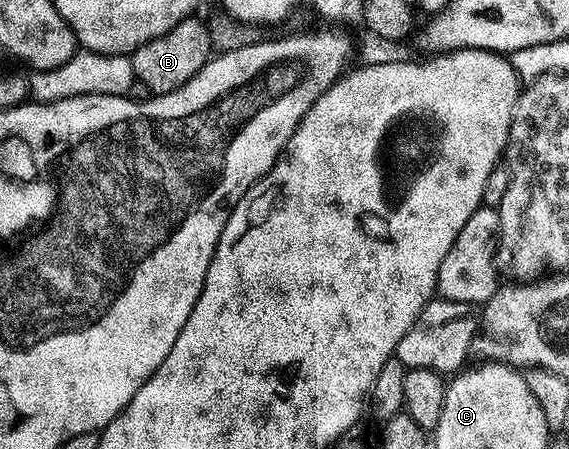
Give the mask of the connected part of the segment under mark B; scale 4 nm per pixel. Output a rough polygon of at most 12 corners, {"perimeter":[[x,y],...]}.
{"perimeter":[[190,18],[131,54],[154,94],[181,88],[214,55],[206,21]]}

